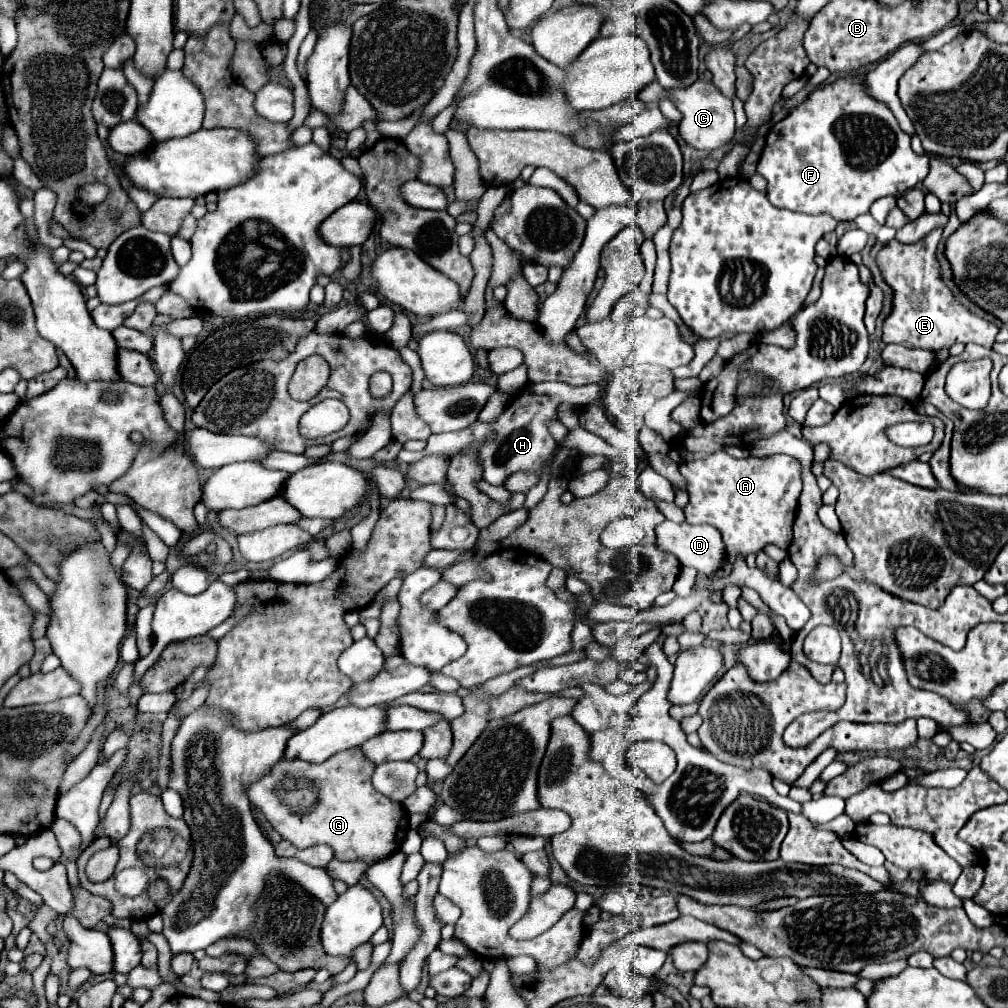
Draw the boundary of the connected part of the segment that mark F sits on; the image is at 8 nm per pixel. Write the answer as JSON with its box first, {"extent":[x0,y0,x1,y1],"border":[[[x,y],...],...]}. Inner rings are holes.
{"extent":[756,71,930,222],"border":[[[864,71],[848,73],[832,83],[822,83],[800,107],[772,125],[756,169],[768,181],[768,201],[772,205],[806,215],[827,213],[837,221],[848,222],[867,213],[878,198],[902,195],[924,181],[930,169],[930,157],[920,157],[912,151],[910,137],[900,129],[898,119],[886,105],[880,105],[880,101],[868,97],[868,93],[860,89],[860,77],[864,77]]]}

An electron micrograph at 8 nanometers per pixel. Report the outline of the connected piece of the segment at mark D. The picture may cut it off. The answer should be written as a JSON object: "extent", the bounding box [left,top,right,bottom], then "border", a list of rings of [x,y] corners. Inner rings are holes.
{"extent":[656,521,724,575],"border":[[[664,521],[656,527],[656,545],[702,575],[714,573],[724,559],[720,531],[712,525]]]}

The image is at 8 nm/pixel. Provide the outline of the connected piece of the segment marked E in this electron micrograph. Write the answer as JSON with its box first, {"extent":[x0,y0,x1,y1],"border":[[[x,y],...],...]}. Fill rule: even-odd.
{"extent":[878,227,998,351],"border":[[[944,227],[934,229],[934,233],[928,233],[928,237],[912,245],[890,241],[878,253],[878,265],[882,269],[882,277],[894,289],[894,309],[890,317],[884,321],[882,341],[928,351],[952,347],[954,343],[978,343],[982,347],[992,349],[998,327],[962,307],[952,297],[950,289],[946,289],[946,285],[940,281],[940,269],[934,253],[940,243],[942,231]]]}

